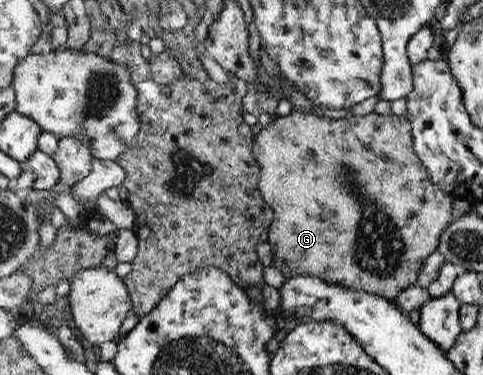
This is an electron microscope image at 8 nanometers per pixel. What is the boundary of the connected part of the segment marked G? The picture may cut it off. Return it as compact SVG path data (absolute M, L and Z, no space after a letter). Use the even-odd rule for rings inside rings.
M293 109L285 117L275 115L273 121L263 127L255 137L254 153L262 168L261 192L275 211L275 219L268 228L267 241L271 245L274 256L271 265L280 271L283 280L309 275L343 287L367 287L363 283L373 281L373 283L381 283L383 287L397 287L397 289L362 290L367 293L375 293L379 297L385 297L391 301L399 295L399 292L403 291L403 288L417 284L423 264L426 263L430 254L438 249L442 233L446 231L447 225L452 221L451 209L453 209L454 198L439 189L439 186L430 180L429 170L414 149L413 127L410 126L409 119L404 115L394 115L392 112L387 115L378 115L373 112L364 117L349 114L348 117L342 119L328 119Z

